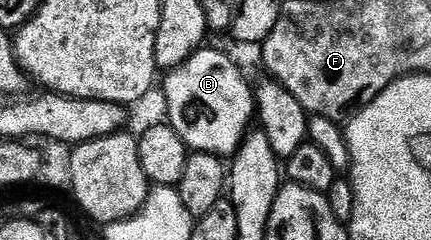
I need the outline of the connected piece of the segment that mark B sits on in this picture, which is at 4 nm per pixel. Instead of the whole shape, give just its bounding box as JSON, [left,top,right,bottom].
[163,47,256,155]

